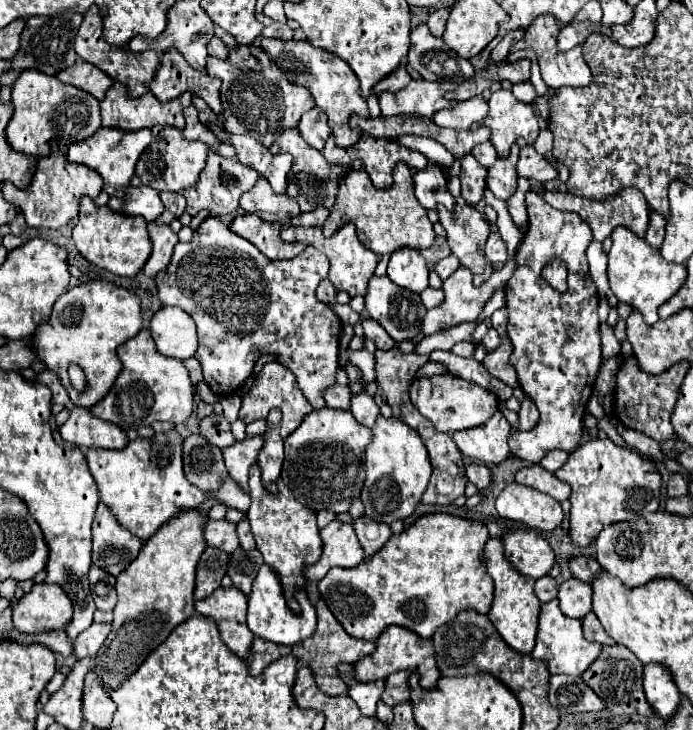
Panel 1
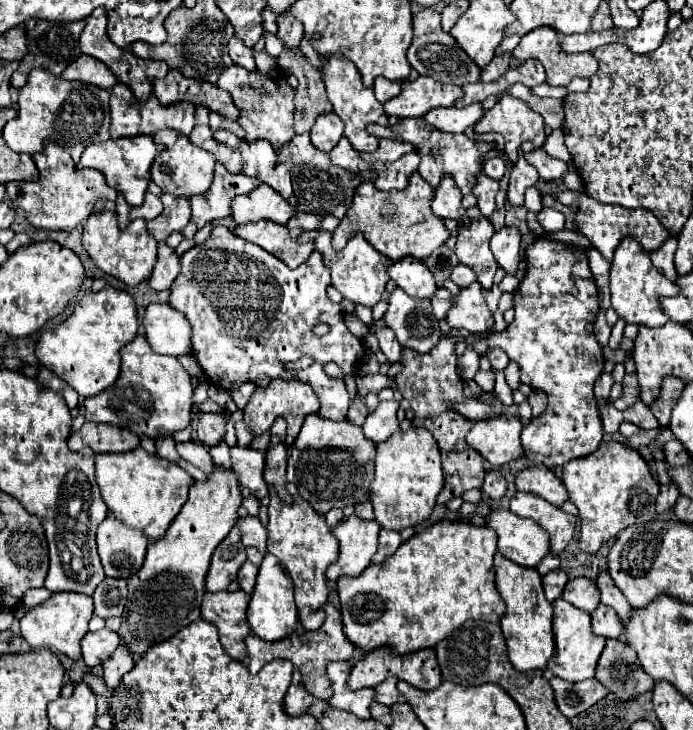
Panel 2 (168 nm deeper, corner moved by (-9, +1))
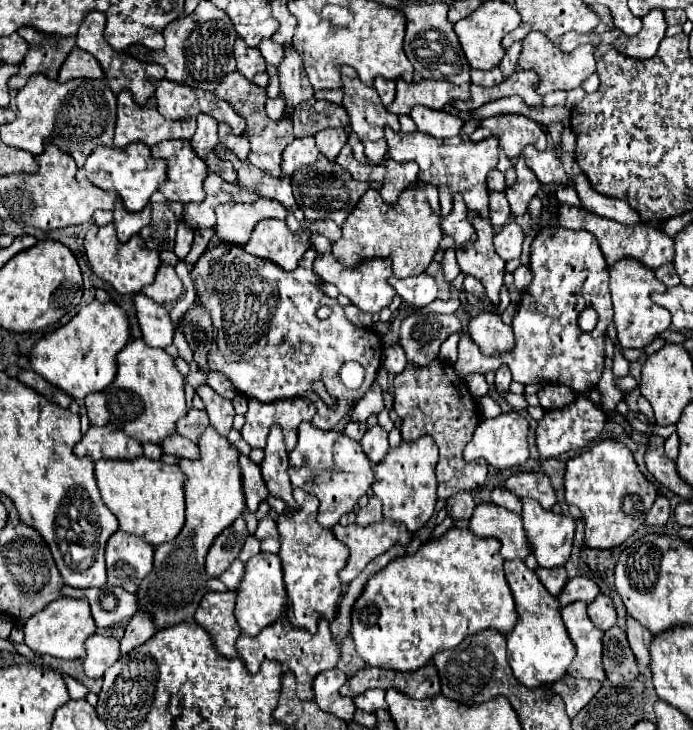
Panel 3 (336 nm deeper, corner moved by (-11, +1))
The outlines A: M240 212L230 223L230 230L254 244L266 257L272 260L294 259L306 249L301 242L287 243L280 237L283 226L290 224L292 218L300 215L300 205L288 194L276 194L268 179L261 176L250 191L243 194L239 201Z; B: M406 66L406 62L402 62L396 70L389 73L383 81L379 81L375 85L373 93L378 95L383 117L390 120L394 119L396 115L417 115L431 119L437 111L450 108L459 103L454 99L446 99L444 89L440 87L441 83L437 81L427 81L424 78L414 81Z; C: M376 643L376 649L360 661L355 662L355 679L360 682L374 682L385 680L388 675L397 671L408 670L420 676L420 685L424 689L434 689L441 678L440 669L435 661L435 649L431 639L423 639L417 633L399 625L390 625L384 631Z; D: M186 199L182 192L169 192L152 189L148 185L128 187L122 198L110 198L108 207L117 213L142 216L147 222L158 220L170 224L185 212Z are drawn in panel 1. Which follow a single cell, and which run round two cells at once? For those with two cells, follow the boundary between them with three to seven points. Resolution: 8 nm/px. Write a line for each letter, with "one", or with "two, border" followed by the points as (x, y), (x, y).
A: two, border (241, 212), (253, 213), (264, 220), (272, 221), (282, 226)
B: two, border (413, 80), (398, 90), (384, 91), (377, 94)
C: one
D: two, border (159, 192), (158, 195), (163, 205), (163, 211), (157, 219)

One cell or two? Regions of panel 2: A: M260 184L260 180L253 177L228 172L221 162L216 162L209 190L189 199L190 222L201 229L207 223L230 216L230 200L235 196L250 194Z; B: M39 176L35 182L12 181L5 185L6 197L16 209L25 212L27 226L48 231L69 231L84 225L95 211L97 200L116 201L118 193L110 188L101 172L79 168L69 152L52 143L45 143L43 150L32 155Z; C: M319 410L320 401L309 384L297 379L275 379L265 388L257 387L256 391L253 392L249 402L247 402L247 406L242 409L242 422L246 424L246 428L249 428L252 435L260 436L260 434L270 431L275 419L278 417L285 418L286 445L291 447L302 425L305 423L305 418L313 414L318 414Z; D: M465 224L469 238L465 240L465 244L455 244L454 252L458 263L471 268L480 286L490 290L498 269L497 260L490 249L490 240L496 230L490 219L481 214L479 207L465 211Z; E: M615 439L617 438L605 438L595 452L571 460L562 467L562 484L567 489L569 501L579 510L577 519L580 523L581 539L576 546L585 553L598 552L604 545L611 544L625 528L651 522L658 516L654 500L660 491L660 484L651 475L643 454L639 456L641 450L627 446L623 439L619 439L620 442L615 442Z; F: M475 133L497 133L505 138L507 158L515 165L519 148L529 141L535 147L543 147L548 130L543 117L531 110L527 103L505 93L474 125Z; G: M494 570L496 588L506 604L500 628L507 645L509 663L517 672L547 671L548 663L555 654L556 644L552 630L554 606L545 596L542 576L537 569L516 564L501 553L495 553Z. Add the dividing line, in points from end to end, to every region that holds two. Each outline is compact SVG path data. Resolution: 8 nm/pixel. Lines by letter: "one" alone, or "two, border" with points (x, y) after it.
A: one
B: one
C: one
D: one
E: one
F: one
G: one

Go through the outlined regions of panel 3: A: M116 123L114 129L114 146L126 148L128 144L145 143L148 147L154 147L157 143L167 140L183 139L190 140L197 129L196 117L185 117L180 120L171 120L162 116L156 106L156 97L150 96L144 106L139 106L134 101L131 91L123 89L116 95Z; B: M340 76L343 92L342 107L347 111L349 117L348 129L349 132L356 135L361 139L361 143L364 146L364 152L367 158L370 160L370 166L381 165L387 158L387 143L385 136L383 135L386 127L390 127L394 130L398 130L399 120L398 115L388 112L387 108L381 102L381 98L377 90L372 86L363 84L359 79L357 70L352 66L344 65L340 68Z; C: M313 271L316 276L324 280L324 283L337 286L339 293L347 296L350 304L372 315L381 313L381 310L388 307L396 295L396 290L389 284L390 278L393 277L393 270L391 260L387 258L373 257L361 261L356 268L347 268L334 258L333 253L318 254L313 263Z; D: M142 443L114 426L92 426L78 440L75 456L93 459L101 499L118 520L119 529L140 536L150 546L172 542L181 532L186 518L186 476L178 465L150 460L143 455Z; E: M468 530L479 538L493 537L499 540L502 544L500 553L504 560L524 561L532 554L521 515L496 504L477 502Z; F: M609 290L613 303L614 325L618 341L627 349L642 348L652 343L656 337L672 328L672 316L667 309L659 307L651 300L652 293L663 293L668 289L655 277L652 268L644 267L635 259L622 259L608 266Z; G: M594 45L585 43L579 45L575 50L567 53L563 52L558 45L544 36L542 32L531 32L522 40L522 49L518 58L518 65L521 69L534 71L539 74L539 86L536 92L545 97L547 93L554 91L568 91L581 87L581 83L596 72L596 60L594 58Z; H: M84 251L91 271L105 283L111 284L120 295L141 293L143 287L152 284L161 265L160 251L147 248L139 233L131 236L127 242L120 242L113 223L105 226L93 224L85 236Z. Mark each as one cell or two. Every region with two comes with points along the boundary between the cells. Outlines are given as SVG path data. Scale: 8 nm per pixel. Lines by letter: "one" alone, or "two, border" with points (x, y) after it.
A: one
B: one
C: one
D: two, border (142, 455), (130, 459), (102, 458), (94, 461)
E: one
F: one
G: one
H: one

